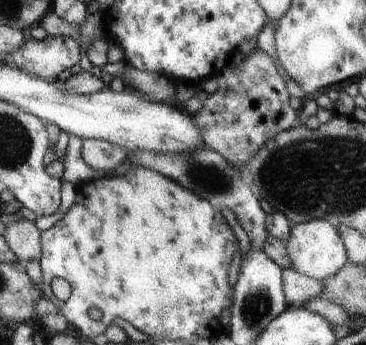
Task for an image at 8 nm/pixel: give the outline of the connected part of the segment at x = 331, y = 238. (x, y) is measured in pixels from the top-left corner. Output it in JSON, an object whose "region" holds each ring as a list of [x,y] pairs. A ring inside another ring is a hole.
{"region":[[[311,219],[294,224],[283,242],[287,250],[287,258],[291,260],[291,269],[306,277],[322,280],[335,274],[347,260],[345,246],[334,226],[321,219]]]}

